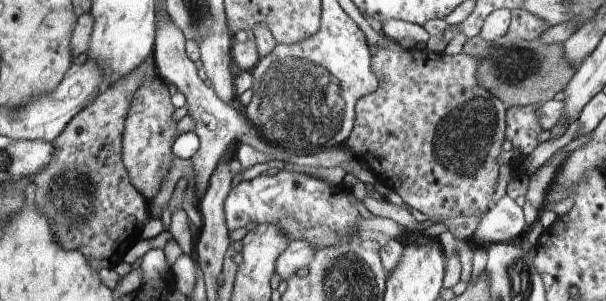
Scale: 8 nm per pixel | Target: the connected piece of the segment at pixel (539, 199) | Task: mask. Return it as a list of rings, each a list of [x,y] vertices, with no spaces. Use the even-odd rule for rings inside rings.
[[[573,139],[566,145],[558,149],[551,157],[548,157],[546,163],[544,163],[533,175],[529,177],[528,191],[524,195],[525,199],[530,201],[532,205],[538,210],[543,206],[545,201],[545,193],[555,172],[561,165],[561,162],[572,152],[572,149],[576,150],[580,143]]]

